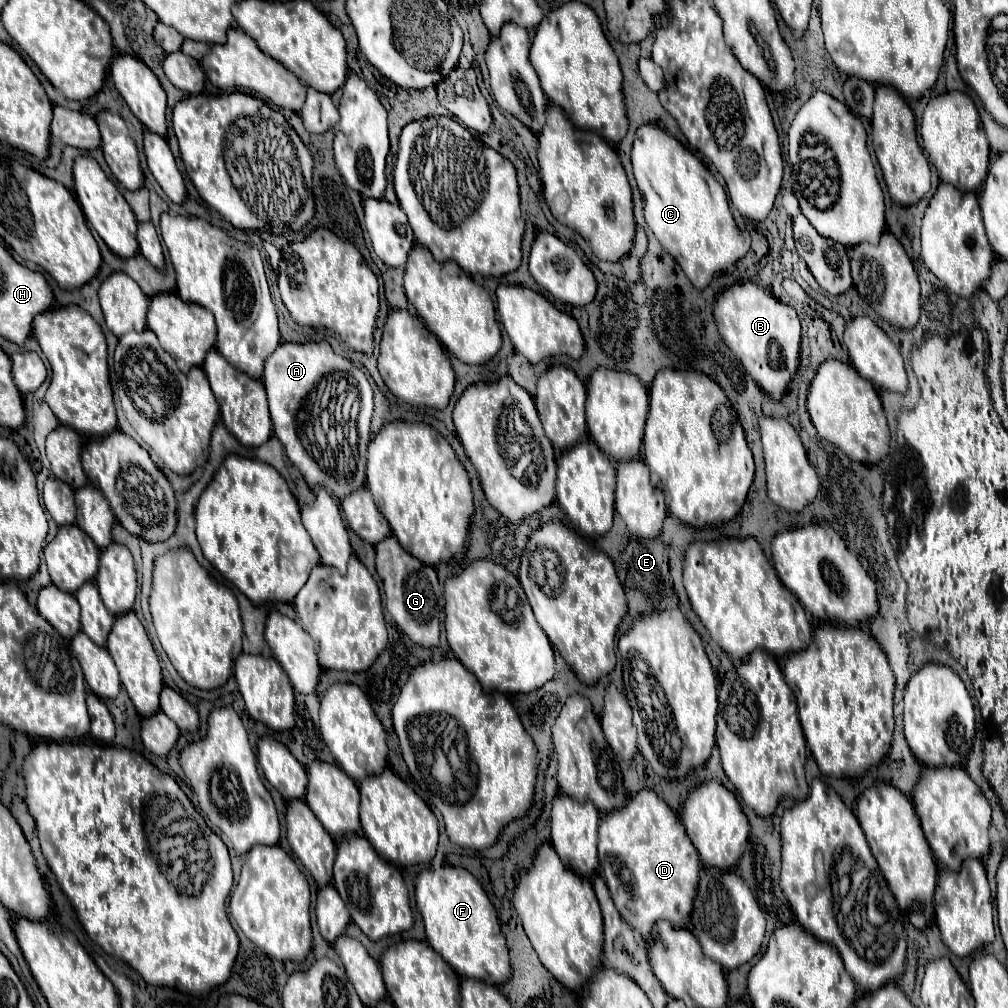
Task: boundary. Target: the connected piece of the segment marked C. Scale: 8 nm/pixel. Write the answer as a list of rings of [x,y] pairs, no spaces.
[[[659,124],[639,126],[631,160],[637,186],[645,200],[645,220],[693,286],[705,288],[717,272],[733,270],[735,262],[749,250],[749,236],[733,222],[725,188],[703,162]]]

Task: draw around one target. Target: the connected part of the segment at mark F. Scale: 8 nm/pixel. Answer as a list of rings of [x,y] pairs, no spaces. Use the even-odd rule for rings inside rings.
[[[457,866],[423,870],[415,880],[415,892],[417,908],[425,922],[427,944],[431,944],[459,976],[483,980],[493,986],[499,986],[509,978],[509,952],[495,908],[471,872]]]

